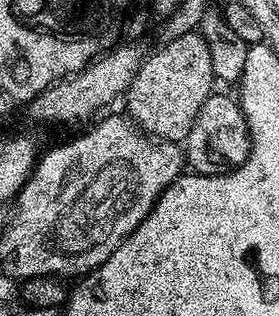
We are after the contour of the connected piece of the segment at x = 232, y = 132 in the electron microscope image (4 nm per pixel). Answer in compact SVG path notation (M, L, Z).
M213 92L209 95L190 128L188 137L182 142L186 166L194 174L226 174L237 170L248 158L252 137L239 101L228 94Z

